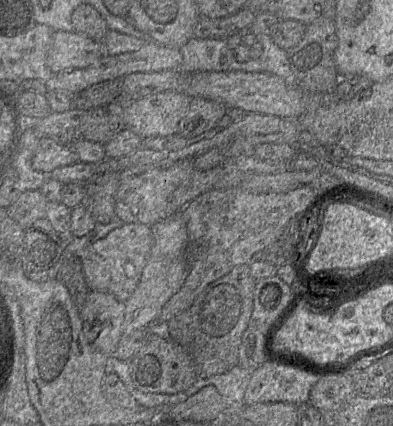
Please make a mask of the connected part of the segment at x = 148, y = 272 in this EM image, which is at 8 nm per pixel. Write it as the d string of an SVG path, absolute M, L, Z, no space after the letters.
M180 214L168 217L150 227L154 244L136 289L124 302L123 336L129 336L136 330L156 322L163 306L181 288L187 277L185 249L188 233Z

